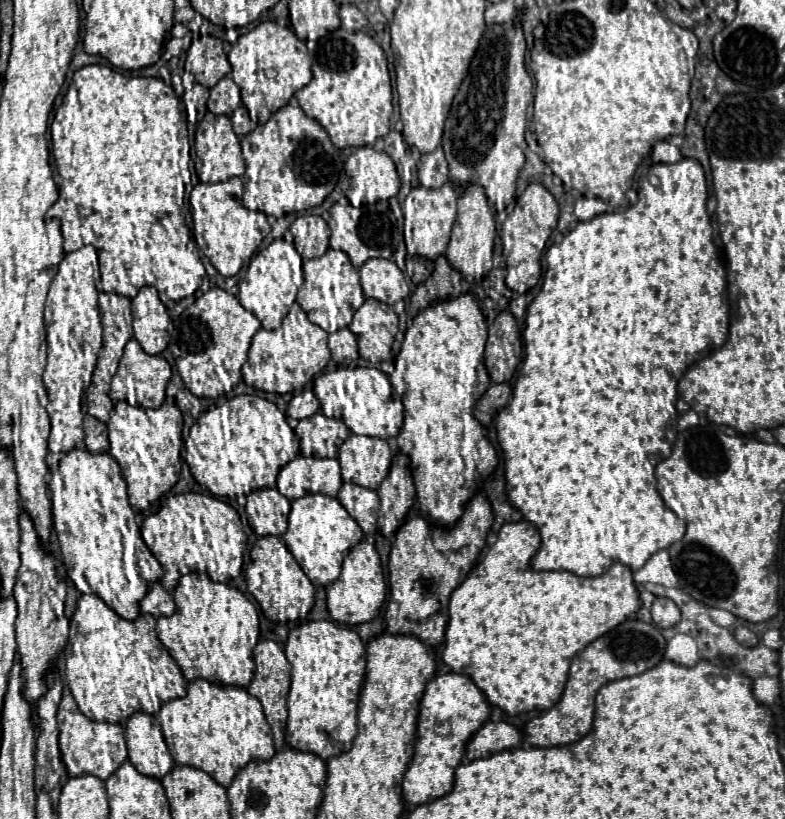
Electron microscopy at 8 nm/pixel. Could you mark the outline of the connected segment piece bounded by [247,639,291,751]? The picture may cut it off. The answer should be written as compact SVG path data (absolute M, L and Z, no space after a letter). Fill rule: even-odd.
M261 639L257 647L253 649L253 659L255 659L255 675L253 681L249 683L247 691L255 695L265 711L265 717L271 725L275 747L281 751L285 747L285 723L287 723L287 693L289 693L289 677L291 677L291 663L287 661L283 649L269 639Z

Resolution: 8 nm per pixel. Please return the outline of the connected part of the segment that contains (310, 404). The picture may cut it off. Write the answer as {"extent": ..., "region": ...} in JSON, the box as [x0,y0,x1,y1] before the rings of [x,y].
{"extent":[287,389,319,419],"region":[[[303,389],[299,391],[291,401],[289,401],[289,407],[287,407],[287,415],[293,417],[293,419],[305,419],[305,417],[311,417],[319,411],[319,401],[315,397],[313,391],[309,389]]]}

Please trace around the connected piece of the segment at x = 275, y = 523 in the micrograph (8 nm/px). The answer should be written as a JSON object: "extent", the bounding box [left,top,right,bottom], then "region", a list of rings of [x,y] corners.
{"extent":[247,489,291,535],"region":[[[257,489],[247,495],[249,525],[257,535],[283,535],[291,503],[277,489]]]}

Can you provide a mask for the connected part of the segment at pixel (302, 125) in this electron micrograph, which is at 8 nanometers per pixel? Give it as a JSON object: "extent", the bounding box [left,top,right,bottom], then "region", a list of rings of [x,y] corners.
{"extent":[241,105,339,217],"region":[[[285,105],[275,115],[271,115],[267,123],[257,125],[249,135],[241,139],[241,149],[245,161],[243,205],[251,211],[263,211],[265,215],[283,217],[287,213],[299,213],[321,205],[323,199],[333,191],[339,177],[339,169],[335,163],[335,147],[327,131],[321,127],[319,121],[307,117],[299,105]]]}

